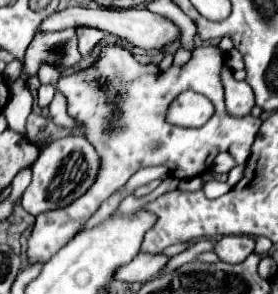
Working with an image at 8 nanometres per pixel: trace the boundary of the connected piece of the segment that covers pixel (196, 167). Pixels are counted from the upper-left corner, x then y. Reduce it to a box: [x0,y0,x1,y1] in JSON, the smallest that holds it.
[28,44,262,264]

